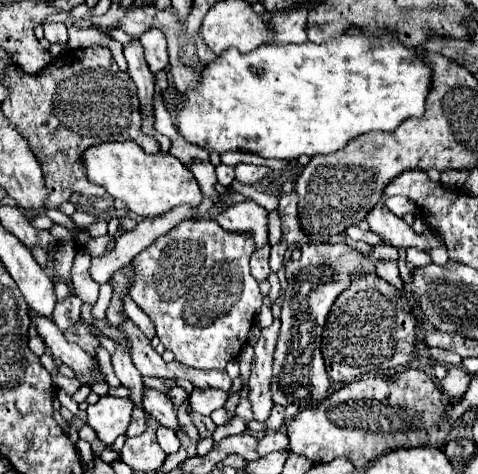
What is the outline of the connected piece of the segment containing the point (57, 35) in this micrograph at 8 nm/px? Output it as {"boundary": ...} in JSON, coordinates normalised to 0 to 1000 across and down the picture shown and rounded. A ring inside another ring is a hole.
{"boundary":[[[92,51],[92,80],[105,93],[138,93],[142,89],[142,61],[134,51]]]}

